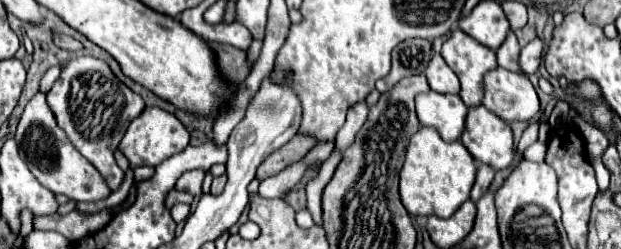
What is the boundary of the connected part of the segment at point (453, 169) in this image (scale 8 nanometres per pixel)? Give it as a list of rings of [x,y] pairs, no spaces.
[[[422,127],[412,135],[406,149],[406,161],[400,171],[400,199],[410,215],[436,215],[448,219],[454,211],[470,199],[470,189],[476,181],[478,165],[468,149],[456,141],[446,143],[434,127]]]

